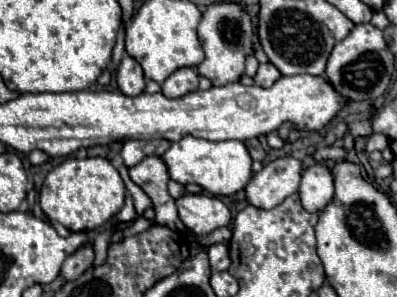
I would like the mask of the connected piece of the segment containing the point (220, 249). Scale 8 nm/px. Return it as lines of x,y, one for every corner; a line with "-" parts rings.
215,243
215,245
211,245
211,247
207,249
207,255
209,255
209,263
211,263
211,269
213,269
213,271
225,271
225,269
229,269
231,259
229,259
227,245

